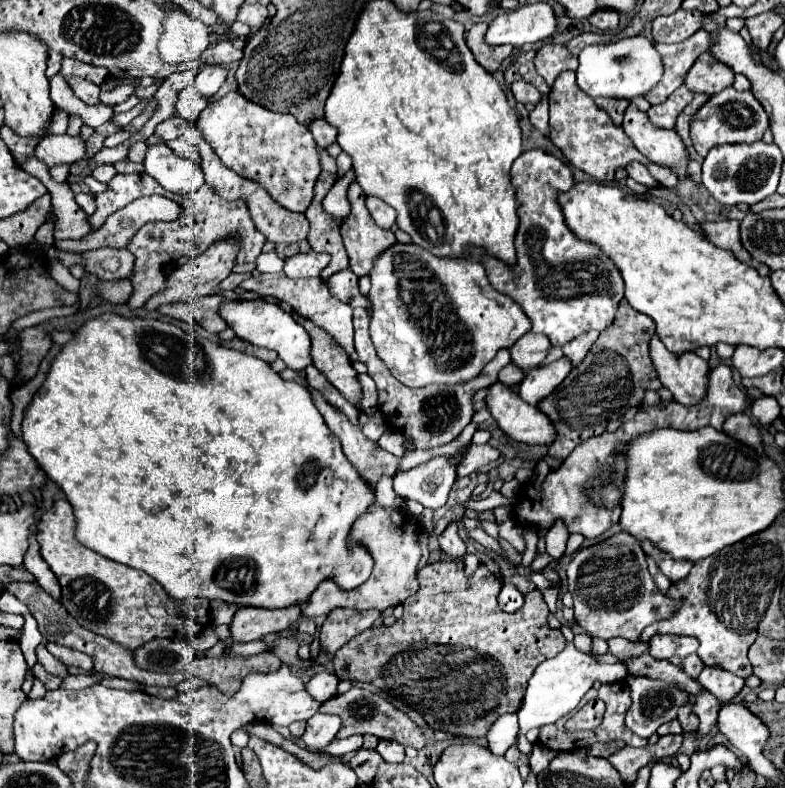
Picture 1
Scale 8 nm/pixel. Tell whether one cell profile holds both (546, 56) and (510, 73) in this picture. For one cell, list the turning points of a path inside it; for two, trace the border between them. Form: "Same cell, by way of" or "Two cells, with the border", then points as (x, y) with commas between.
Two cells, with the border (536, 48), (534, 65), (536, 71), (540, 74), (540, 77), (542, 77), (545, 86), (548, 87), (549, 90)

